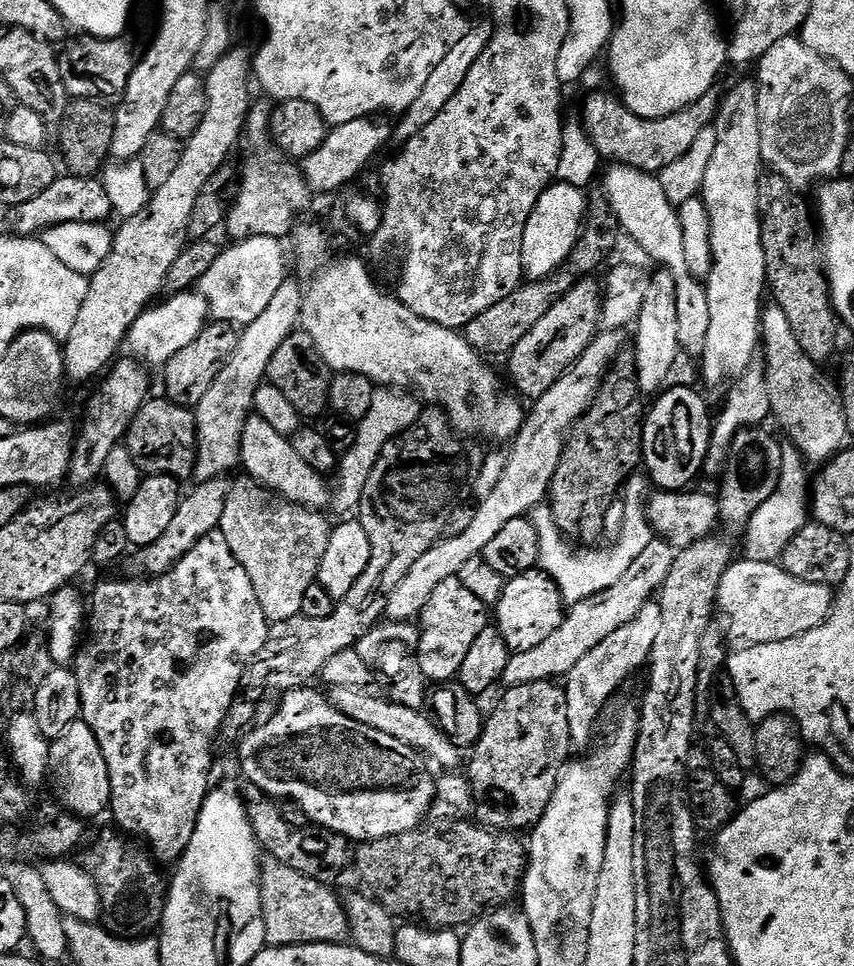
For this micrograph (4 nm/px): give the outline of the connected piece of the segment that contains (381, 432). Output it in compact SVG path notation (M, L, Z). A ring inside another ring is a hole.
M396 390L373 391L370 410L364 419L359 421L358 427L355 429L355 440L343 453L338 464L340 488L346 495L352 496L352 498L359 497L364 490L365 482L368 481L370 470L378 462L382 450L393 438L405 432L418 419L421 411L421 405L411 395L401 394Z

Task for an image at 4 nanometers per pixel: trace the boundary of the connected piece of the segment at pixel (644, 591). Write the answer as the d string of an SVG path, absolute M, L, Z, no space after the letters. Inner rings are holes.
M653 538L641 554L633 556L627 563L626 573L617 576L609 589L604 589L582 602L571 605L567 609L564 620L558 626L558 630L554 630L554 634L550 634L550 638L546 638L542 646L534 646L534 650L509 655L503 683L511 686L543 680L555 681L557 678L567 677L568 672L574 670L574 666L578 666L578 662L582 662L582 658L586 658L590 650L594 650L594 646L610 638L614 630L620 629L639 614L642 605L649 603L651 597L664 584L671 565L672 558L665 541Z

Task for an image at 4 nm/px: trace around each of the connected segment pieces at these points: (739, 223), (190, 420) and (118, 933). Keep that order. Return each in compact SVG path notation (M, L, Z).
M751 79L740 80L727 93L723 93L720 101L720 109L716 112L714 127L716 130L716 145L712 151L710 162L704 171L704 187L702 189L702 197L704 196L704 208L706 219L708 221L708 251L710 253L710 267L706 277L706 289L708 294L710 324L706 333L704 351L698 360L698 372L704 375L704 384L708 388L720 388L724 383L735 381L742 377L747 371L750 363L753 361L752 355L757 355L758 339L761 337L762 328L762 303L760 304L760 295L766 292L766 258L762 250L762 240L760 238L760 211L756 203L758 202L758 190L760 189L760 177L762 175L762 161L760 159L760 119L758 118L758 108L756 106L756 89L757 85Z
M167 398L145 400L128 428L126 447L141 473L149 476L174 476L181 482L187 481L187 476L191 477L194 472L196 451L196 417L193 409L175 404Z
M108 832L105 836L98 837L92 845L89 843L83 849L82 867L97 887L103 927L117 938L144 938L160 927L168 884L166 876L164 880L163 874L155 868L157 865L153 857L139 843L120 836Z

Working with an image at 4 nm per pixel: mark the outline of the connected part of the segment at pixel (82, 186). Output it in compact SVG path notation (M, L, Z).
M57 175L53 184L46 186L42 194L30 198L30 202L22 202L11 209L12 217L8 224L18 237L35 237L46 228L59 224L78 222L79 224L104 224L107 216L113 215L110 200L101 181L87 176Z

